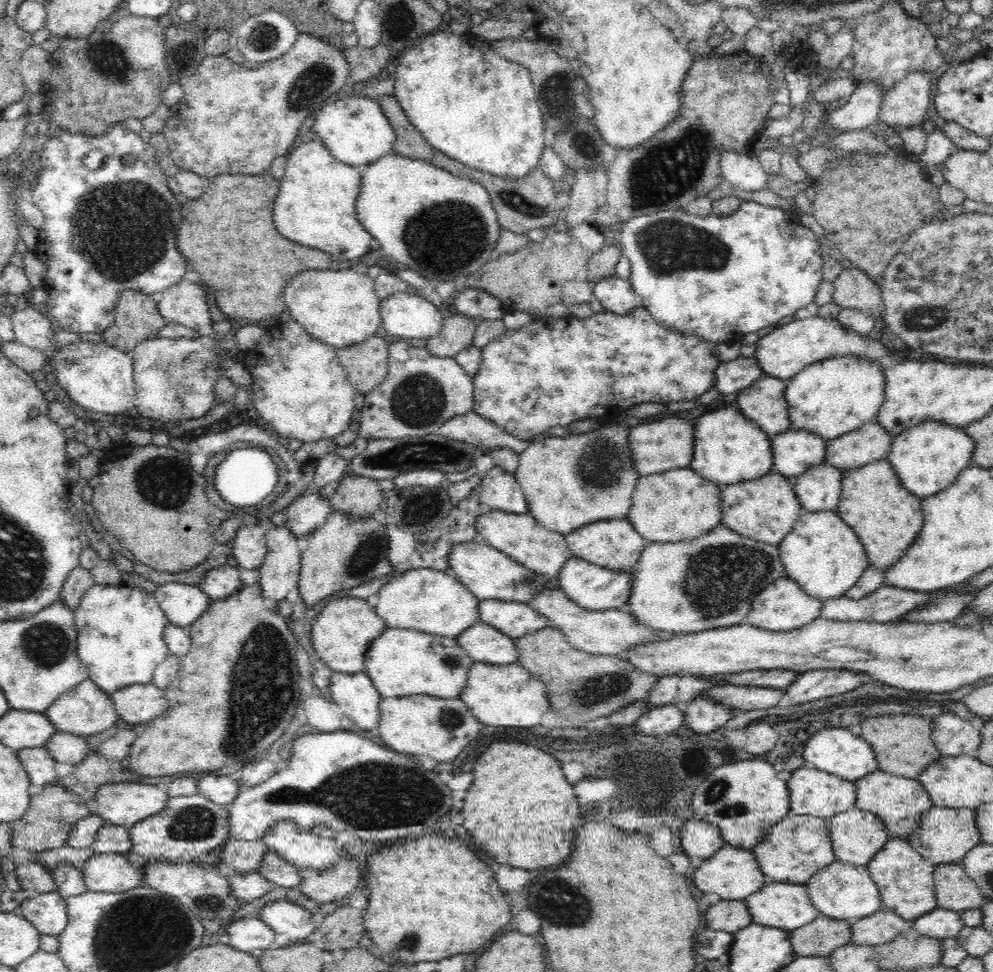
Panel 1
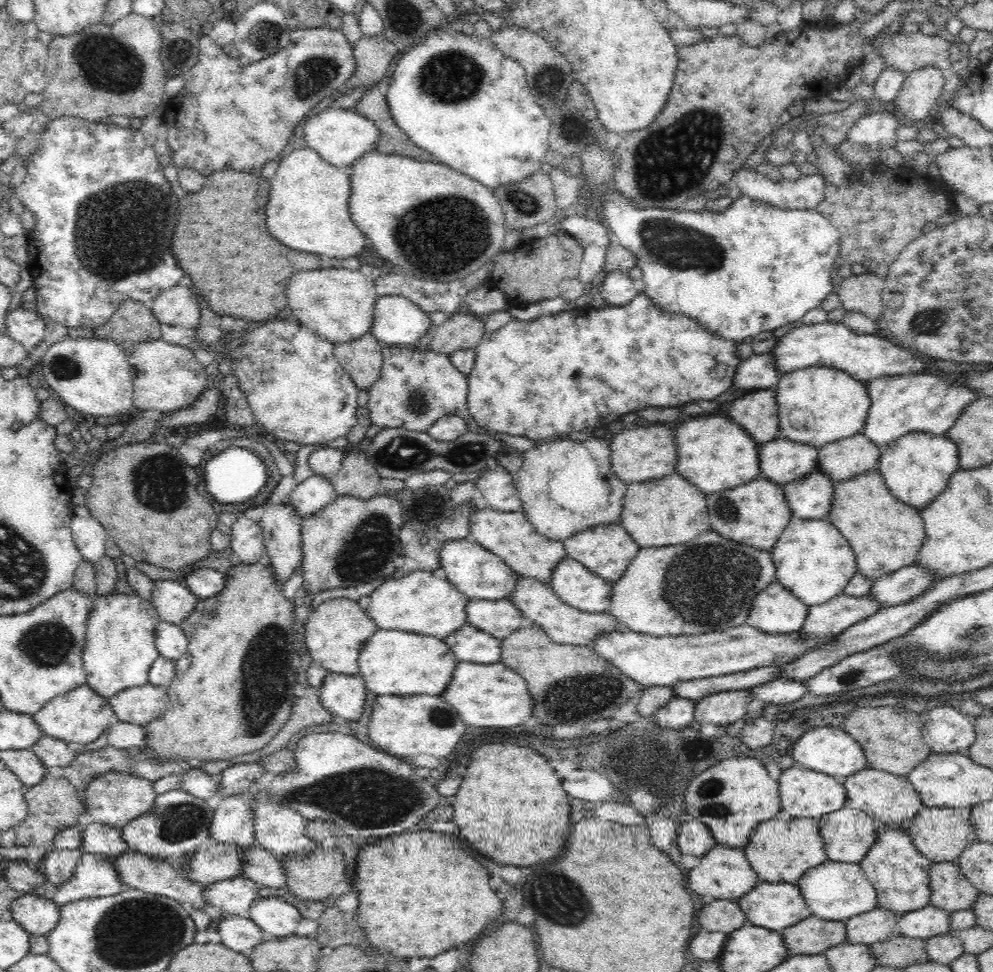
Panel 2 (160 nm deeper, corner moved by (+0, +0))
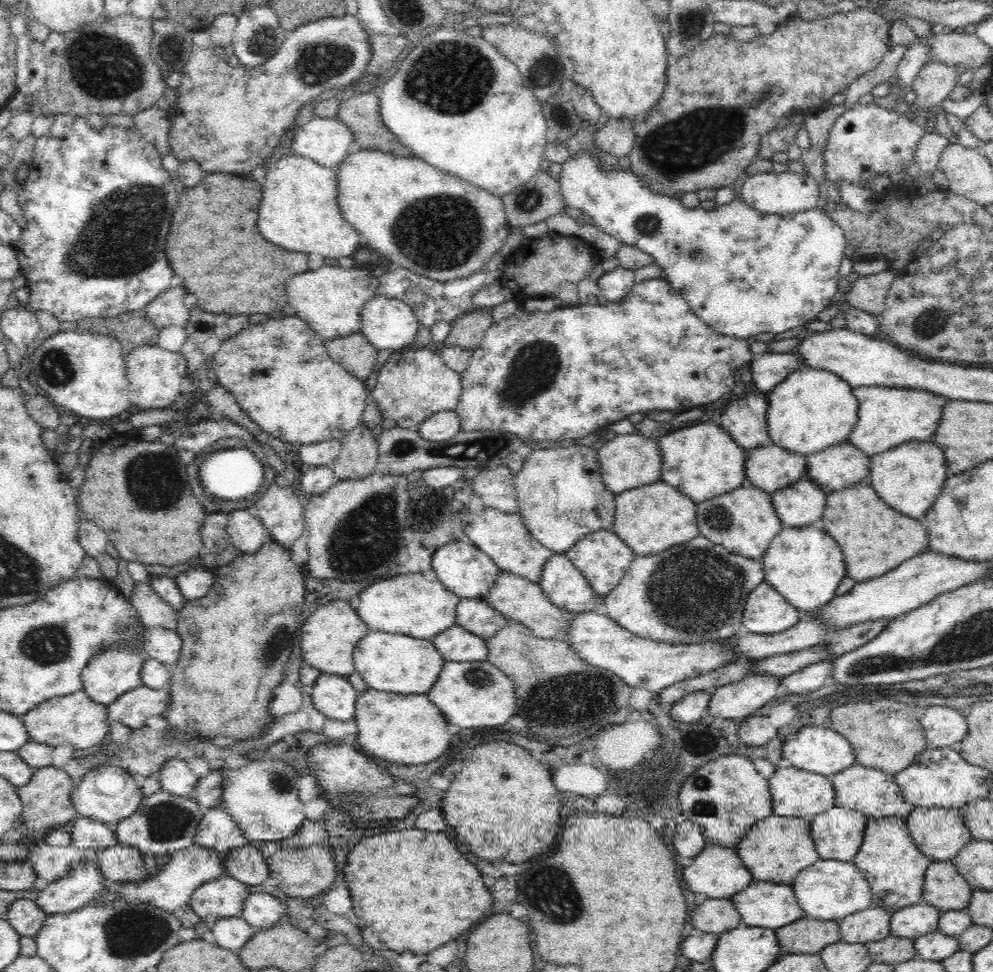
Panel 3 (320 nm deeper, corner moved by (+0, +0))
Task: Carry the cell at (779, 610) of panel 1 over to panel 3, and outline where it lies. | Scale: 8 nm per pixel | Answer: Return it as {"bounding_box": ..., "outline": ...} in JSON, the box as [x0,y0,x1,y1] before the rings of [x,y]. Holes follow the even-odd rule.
{"bounding_box":[741,581,801,635],"outline":[[[764,581],[747,596],[741,624],[750,632],[771,635],[792,628],[801,615],[798,608]]]}

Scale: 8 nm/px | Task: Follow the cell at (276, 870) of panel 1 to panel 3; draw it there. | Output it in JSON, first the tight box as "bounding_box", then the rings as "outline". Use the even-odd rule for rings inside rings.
{"bounding_box":[223,844,271,886],"outline":[[[254,844],[231,848],[224,855],[223,865],[228,876],[252,886],[271,876],[266,858]]]}

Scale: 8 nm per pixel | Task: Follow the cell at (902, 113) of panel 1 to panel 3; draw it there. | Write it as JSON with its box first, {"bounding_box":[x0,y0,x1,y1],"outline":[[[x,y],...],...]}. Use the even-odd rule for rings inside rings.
{"bounding_box":[913,62,959,112],"outline":[[[928,62],[913,80],[913,88],[916,93],[914,106],[924,112],[939,109],[944,100],[952,94],[954,86],[959,81],[957,67],[941,62]]]}

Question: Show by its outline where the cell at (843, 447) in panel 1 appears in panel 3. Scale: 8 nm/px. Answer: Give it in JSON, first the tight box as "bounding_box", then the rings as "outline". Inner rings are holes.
{"bounding_box":[802,441,871,495],"outline":[[[849,441],[824,448],[820,452],[808,454],[806,457],[806,470],[802,479],[811,480],[827,495],[842,490],[852,484],[858,484],[867,480],[871,458],[856,448]]]}

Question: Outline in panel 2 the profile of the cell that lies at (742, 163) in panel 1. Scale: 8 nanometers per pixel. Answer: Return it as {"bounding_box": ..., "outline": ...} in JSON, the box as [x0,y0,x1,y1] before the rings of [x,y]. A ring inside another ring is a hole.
{"bounding_box":[733,169,827,209],"outline":[[[757,169],[736,170],[733,178],[744,197],[762,200],[780,209],[816,209],[824,200],[827,184],[818,174],[800,176],[798,180],[772,181]]]}

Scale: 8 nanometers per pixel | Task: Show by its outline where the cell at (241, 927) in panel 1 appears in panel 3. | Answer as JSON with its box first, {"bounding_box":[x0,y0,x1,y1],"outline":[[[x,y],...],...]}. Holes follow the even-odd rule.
{"bounding_box":[209,916,254,952],"outline":[[[240,916],[219,917],[209,933],[214,934],[214,943],[218,944],[218,946],[238,952],[239,948],[244,947],[244,944],[248,944],[254,930]]]}

